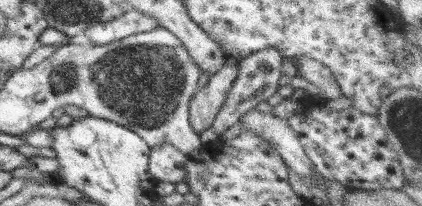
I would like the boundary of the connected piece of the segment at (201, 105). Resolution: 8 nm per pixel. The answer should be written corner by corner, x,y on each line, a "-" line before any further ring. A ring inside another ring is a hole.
229,61
217,73
212,74
208,83
191,97
189,121
199,136
213,126
237,74
238,65
235,61

